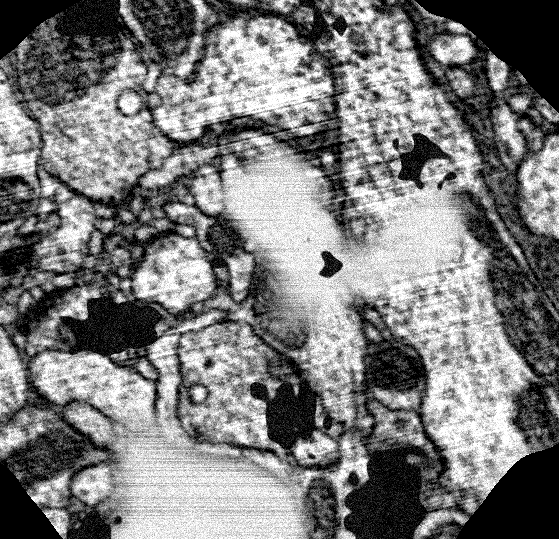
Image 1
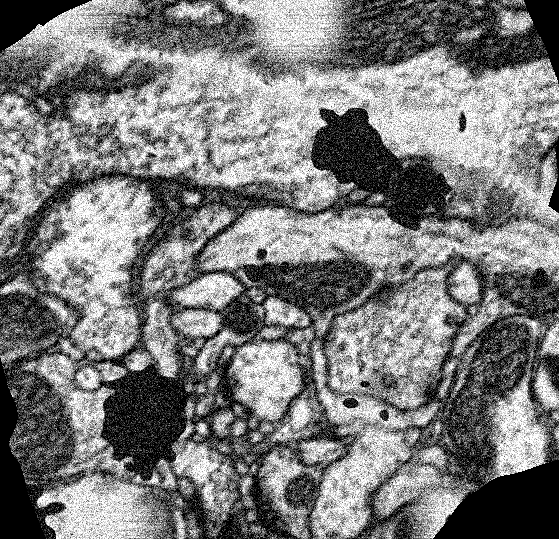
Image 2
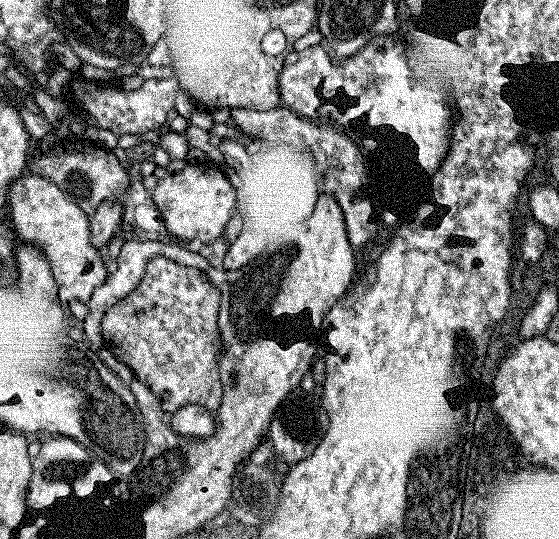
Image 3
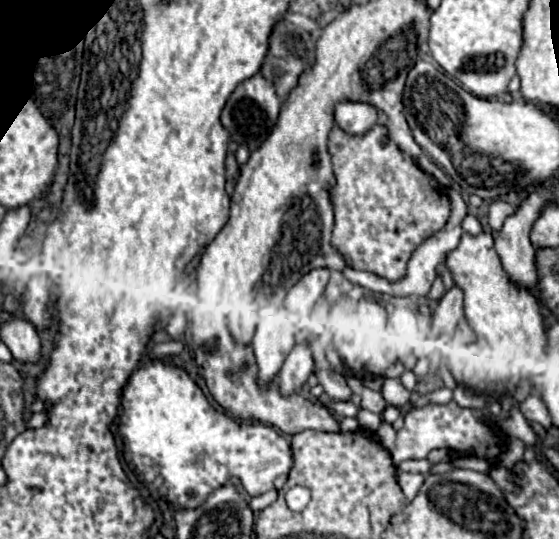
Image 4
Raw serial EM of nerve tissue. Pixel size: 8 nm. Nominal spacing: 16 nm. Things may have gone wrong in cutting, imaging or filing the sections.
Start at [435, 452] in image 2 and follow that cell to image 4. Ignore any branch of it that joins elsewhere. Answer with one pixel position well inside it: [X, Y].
[496, 212]

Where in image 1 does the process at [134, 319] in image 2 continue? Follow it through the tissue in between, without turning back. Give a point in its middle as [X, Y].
[266, 68]

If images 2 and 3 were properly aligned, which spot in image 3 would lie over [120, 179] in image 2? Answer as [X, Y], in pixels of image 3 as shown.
[438, 160]

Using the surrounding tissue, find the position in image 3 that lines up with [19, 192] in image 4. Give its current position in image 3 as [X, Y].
[531, 351]

